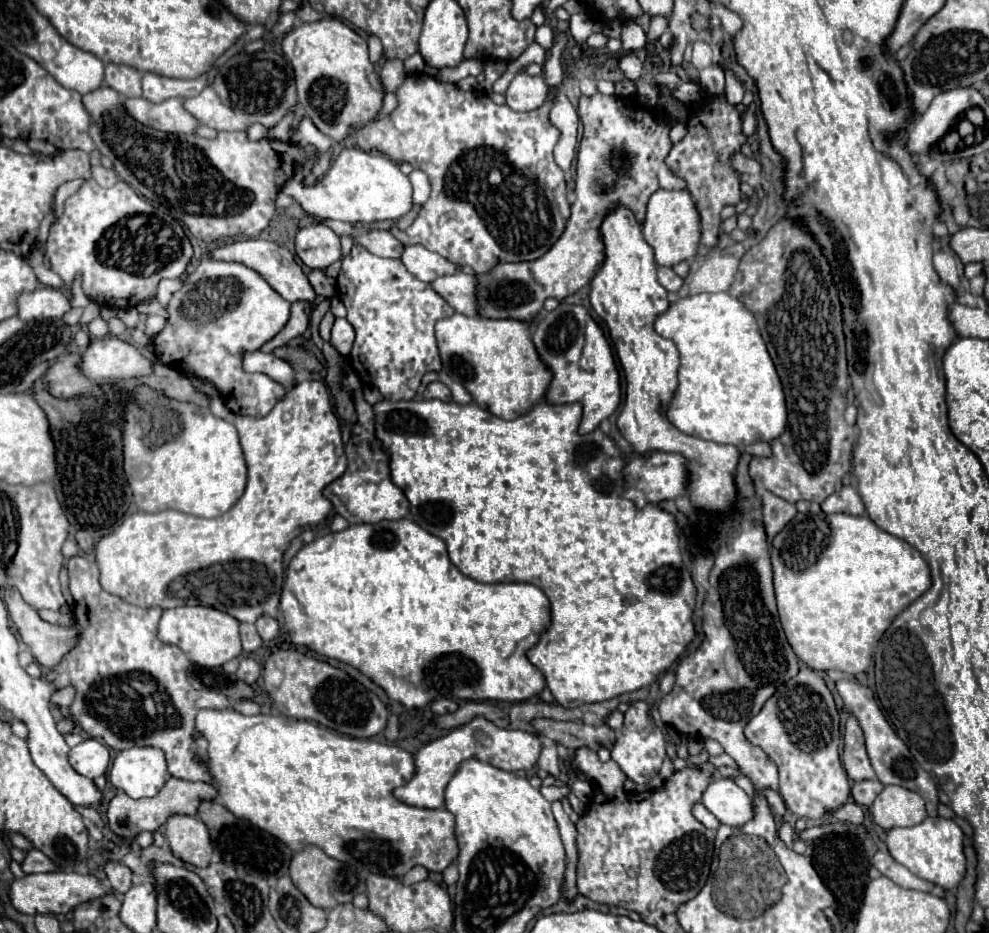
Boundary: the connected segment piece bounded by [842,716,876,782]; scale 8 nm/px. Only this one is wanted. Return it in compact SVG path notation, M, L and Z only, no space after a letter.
M854 716L848 718L846 722L846 732L844 732L844 750L842 750L842 764L848 772L848 776L858 782L866 778L874 778L874 768L870 766L866 746L864 746L864 736L854 720Z

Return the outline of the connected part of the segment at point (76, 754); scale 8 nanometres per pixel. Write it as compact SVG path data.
M88 738L82 744L70 748L68 760L78 774L86 778L96 778L96 776L106 774L108 764L110 764L110 754L102 742Z

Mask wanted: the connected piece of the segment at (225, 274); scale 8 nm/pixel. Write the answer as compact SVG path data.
M202 260L186 278L184 286L174 292L170 304L166 306L168 320L164 330L160 330L154 338L154 354L164 366L176 366L182 374L192 374L196 378L208 380L220 392L224 404L240 416L254 416L262 418L270 414L270 410L286 396L286 388L272 380L266 374L248 374L242 368L242 358L248 352L256 352L272 340L288 322L290 318L290 302L286 302L270 284L254 270L238 262L218 262L218 260Z

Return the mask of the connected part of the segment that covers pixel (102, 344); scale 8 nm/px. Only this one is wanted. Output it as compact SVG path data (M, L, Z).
M116 336L92 340L80 354L78 368L94 382L146 376L152 372L152 364L136 350L136 346Z

